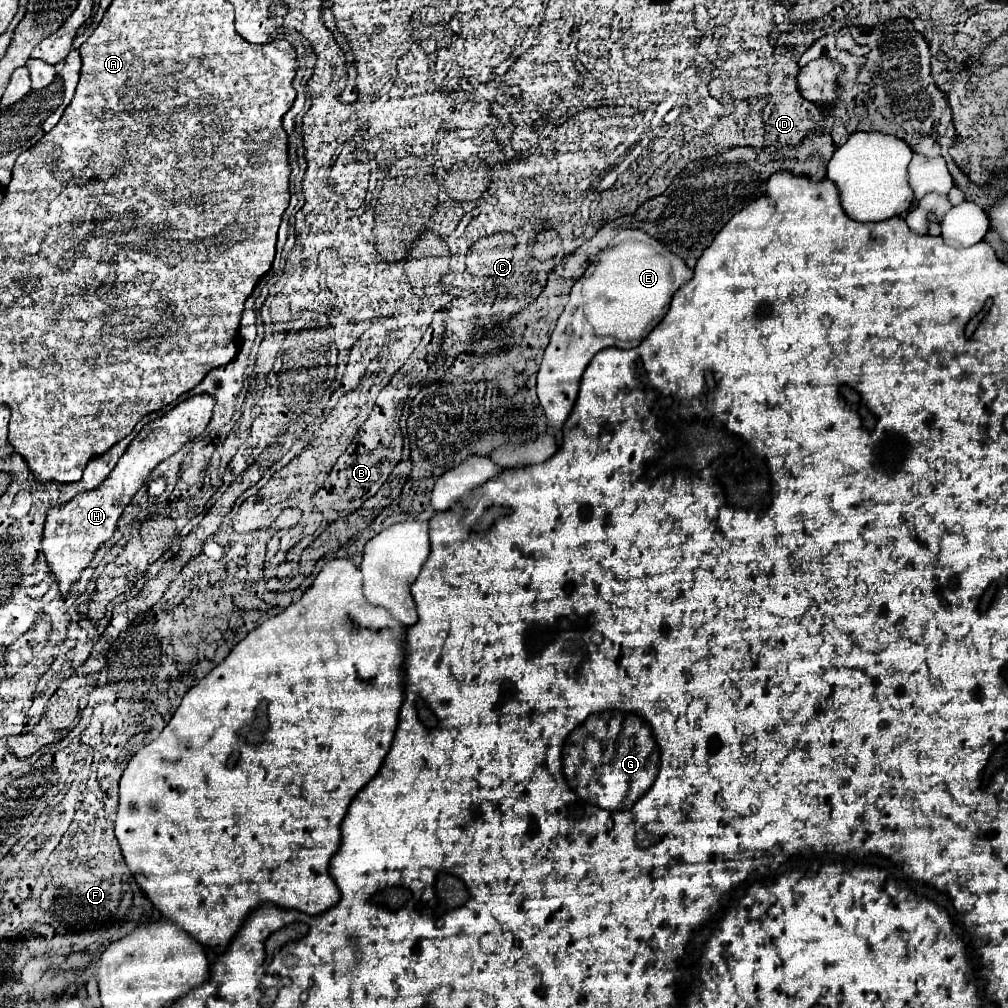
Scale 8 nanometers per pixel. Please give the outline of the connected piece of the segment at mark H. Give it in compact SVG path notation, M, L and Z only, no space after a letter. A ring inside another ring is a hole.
M197 394L175 408L159 416L157 420L149 422L129 444L105 484L93 492L81 492L71 502L51 508L45 520L45 534L43 534L43 554L47 558L49 570L53 572L55 580L59 582L61 598L67 598L71 586L81 578L81 572L89 566L95 552L113 538L117 528L117 520L123 514L125 506L131 502L135 492L145 484L151 470L181 450L189 440L197 438L205 432L211 416L213 416L215 398L209 394Z

